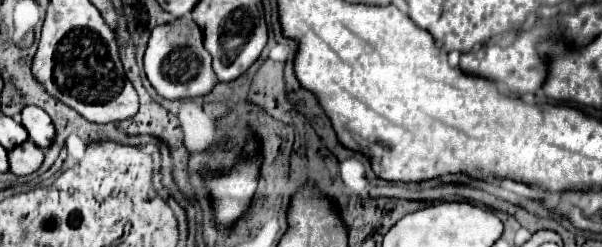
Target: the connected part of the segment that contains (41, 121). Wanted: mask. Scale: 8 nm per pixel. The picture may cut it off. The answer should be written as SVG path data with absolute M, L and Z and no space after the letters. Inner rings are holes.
M28 105L20 113L20 123L24 125L28 137L42 149L48 151L48 147L54 141L54 125L50 121L50 115L46 115L42 109Z

